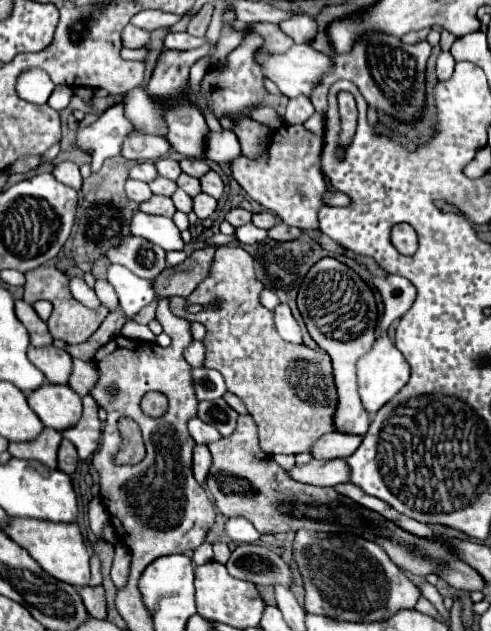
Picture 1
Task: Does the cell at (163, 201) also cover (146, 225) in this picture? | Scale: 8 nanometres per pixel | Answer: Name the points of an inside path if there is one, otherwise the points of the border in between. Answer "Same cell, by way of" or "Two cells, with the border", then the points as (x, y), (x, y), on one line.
Two cells, with the border (139, 211), (153, 216), (166, 216), (167, 218), (173, 219)

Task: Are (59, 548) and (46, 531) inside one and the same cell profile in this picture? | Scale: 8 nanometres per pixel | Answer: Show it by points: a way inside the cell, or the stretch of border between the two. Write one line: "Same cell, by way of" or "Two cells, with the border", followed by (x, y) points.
Same cell, by way of (53, 538)

